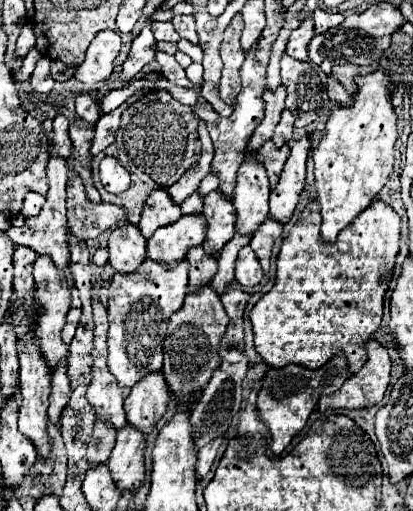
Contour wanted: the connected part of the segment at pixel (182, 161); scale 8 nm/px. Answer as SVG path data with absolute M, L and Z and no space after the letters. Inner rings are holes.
M152 91L132 103L124 113L118 129L118 137L112 145L108 145L102 153L98 153L92 159L92 177L94 185L102 195L102 201L116 203L128 209L126 221L138 223L142 205L152 189L158 187L170 187L180 179L180 175L198 161L200 157L200 139L196 133L198 119L194 117L192 109L188 105L178 103L168 91ZM112 155L118 159L118 163L132 175L132 185L118 195L106 193L100 179L98 179L98 163L102 157Z

